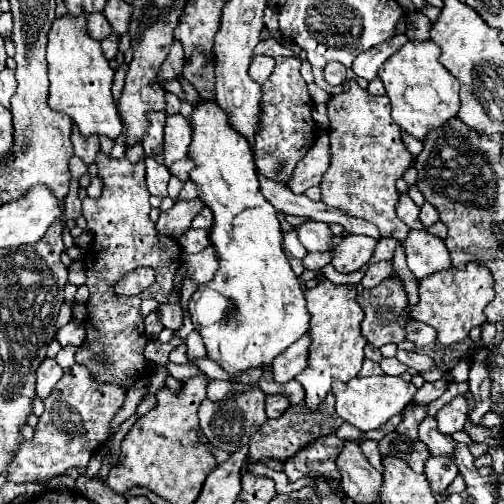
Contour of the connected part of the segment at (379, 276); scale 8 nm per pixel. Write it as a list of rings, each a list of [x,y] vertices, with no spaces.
[[[376,262],[370,264],[364,278],[360,280],[362,288],[374,288],[376,284],[380,284],[382,280],[386,280],[392,274],[392,262]]]

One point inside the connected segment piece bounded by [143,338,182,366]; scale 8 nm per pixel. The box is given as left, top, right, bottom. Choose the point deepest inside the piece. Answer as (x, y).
(157, 351)

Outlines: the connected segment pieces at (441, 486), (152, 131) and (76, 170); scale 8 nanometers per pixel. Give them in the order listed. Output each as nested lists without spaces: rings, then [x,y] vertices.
[[[430,458],[424,470],[424,476],[430,482],[432,494],[444,494],[452,480],[458,476],[458,468],[450,458]]]
[[[150,112],[148,114],[150,126],[148,126],[148,134],[142,142],[146,156],[152,156],[156,162],[162,162],[162,140],[164,140],[164,120],[166,120],[166,112]]]
[[[73,156],[69,161],[69,169],[73,179],[81,178],[88,171],[88,166],[77,156]]]

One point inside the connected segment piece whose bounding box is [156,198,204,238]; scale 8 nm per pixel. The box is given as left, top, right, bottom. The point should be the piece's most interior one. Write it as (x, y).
(176, 221)

